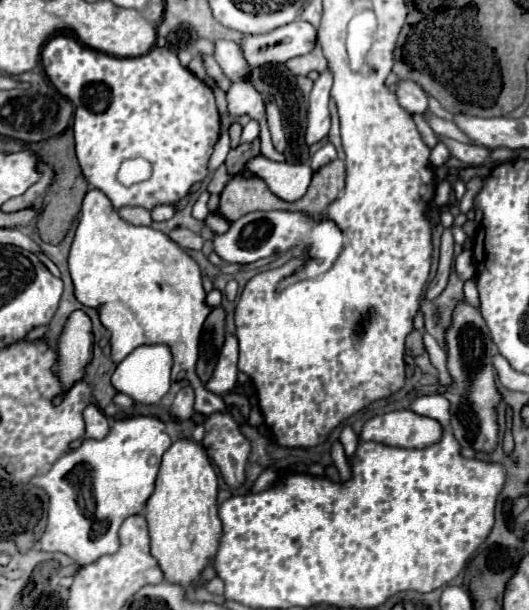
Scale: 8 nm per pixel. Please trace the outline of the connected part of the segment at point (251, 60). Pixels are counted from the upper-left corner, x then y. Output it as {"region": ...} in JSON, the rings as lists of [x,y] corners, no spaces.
{"region":[[[297,19],[263,35],[243,35],[239,47],[249,67],[255,69],[267,63],[285,63],[309,53],[309,49],[313,49],[315,33],[317,31],[307,21]]]}

